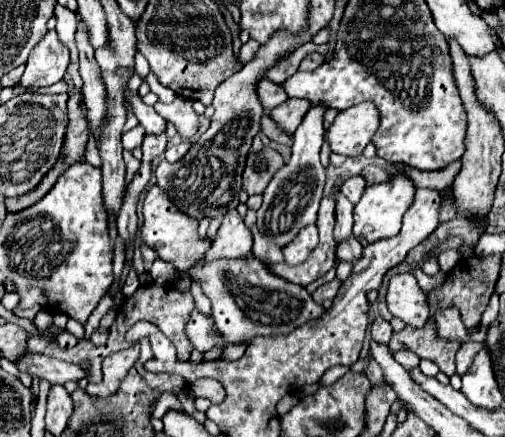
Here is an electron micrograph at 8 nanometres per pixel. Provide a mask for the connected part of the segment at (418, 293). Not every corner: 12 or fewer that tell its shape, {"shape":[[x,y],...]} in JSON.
{"shape":[[411,273],[389,281],[387,307],[411,327],[429,319],[427,295]]}

